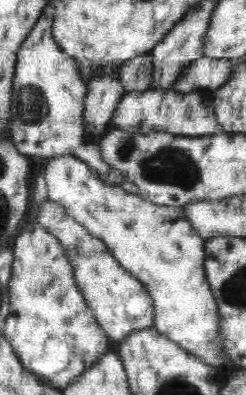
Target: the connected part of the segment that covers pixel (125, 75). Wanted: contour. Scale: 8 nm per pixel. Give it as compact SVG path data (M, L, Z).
M150 53L122 62L118 70L120 82L123 83L126 93L151 89L153 65Z

